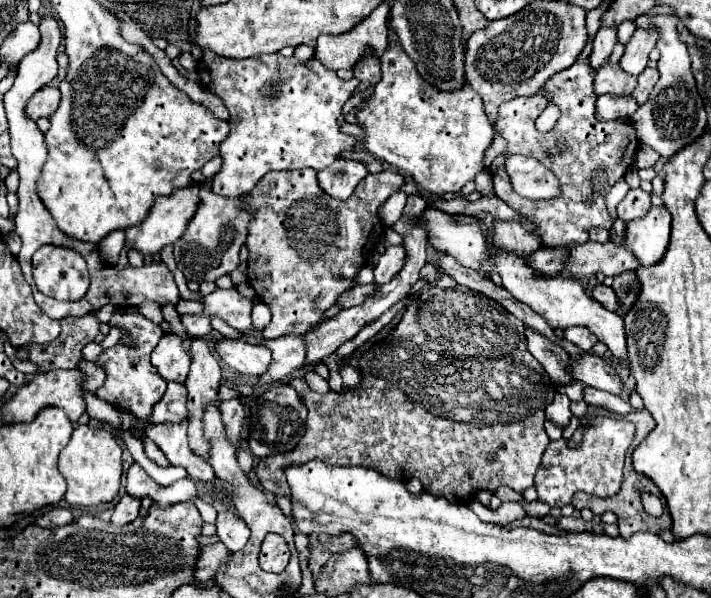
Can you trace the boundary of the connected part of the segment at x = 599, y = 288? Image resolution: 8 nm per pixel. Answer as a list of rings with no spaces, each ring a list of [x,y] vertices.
[[[596,285],[596,287],[592,289],[592,297],[594,297],[598,303],[602,303],[608,311],[616,311],[616,309],[618,309],[616,293],[614,293],[610,287],[606,287],[606,285]]]

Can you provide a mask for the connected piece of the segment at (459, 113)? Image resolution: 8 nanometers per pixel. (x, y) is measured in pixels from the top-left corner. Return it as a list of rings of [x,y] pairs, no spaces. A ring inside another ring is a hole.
[[[392,31],[388,33],[388,49],[380,57],[380,63],[382,63],[382,79],[374,87],[374,95],[364,99],[354,109],[356,123],[364,131],[362,143],[368,153],[412,175],[416,185],[432,195],[458,193],[466,183],[472,183],[478,173],[490,171],[490,167],[484,165],[484,151],[492,145],[494,129],[484,113],[480,95],[476,95],[468,83],[460,91],[438,91],[436,87],[426,83],[418,75],[410,57],[400,49]]]

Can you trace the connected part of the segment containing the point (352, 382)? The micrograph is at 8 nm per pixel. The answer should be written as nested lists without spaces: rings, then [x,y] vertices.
[[[344,365],[342,371],[340,371],[340,375],[342,375],[342,379],[344,379],[344,387],[356,387],[356,385],[360,383],[358,371],[356,371],[354,367],[350,367],[350,365]]]

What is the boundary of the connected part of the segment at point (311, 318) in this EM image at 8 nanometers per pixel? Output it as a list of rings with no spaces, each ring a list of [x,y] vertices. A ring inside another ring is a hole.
[[[310,167],[296,171],[272,171],[260,179],[256,189],[246,199],[246,207],[254,213],[246,239],[250,249],[248,283],[254,287],[258,299],[272,311],[272,321],[262,331],[264,339],[300,335],[322,321],[324,311],[336,303],[340,293],[352,287],[352,279],[366,263],[368,251],[382,239],[384,227],[378,217],[378,207],[405,183],[405,178],[398,172],[383,170],[369,174],[346,201],[340,201],[320,189],[316,175],[318,171]]]

